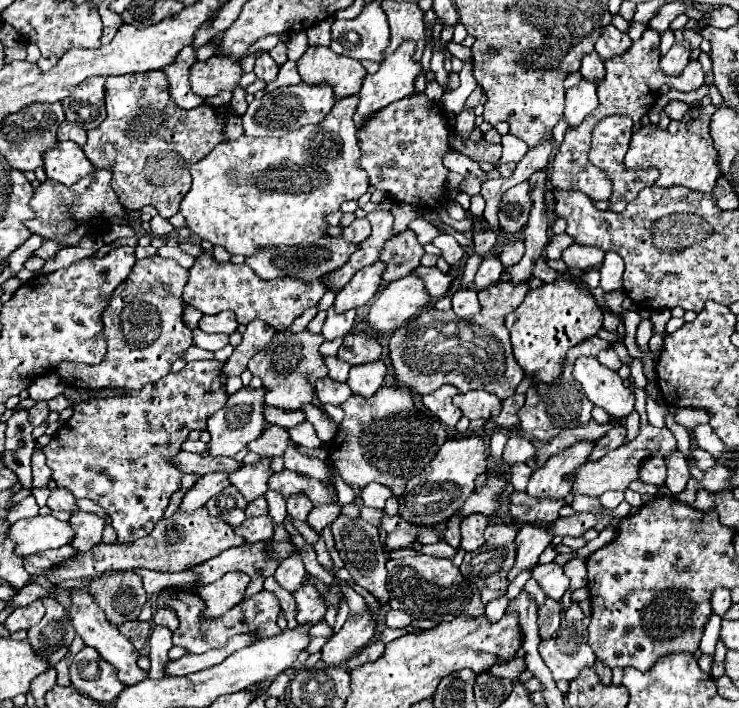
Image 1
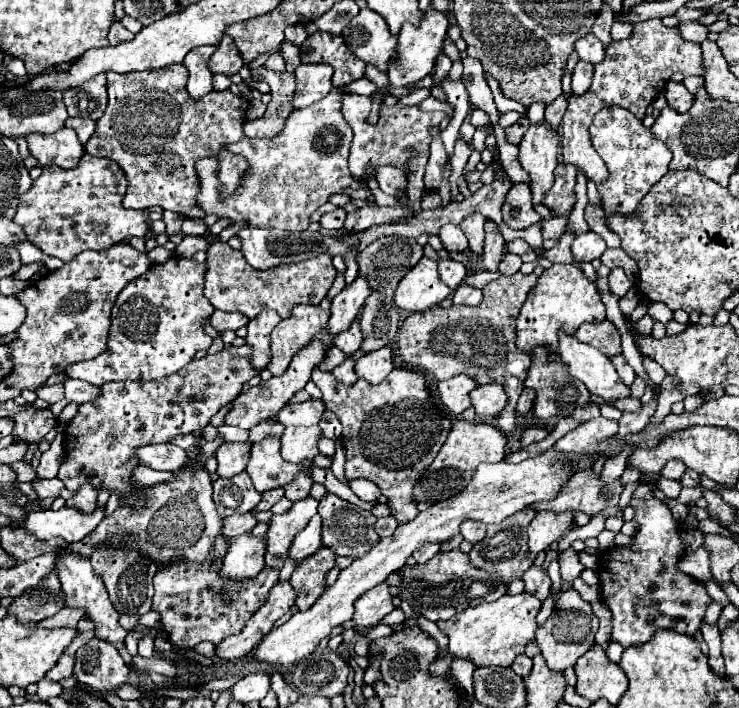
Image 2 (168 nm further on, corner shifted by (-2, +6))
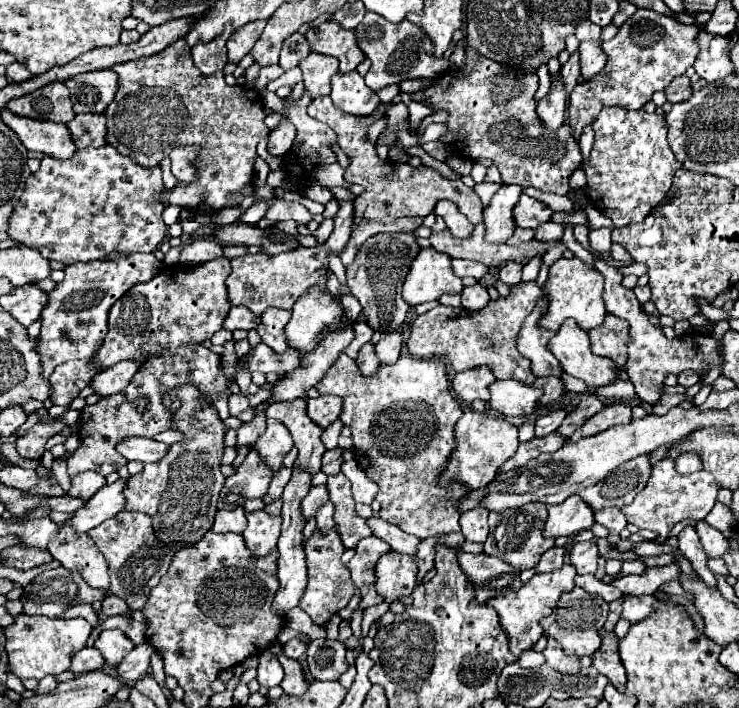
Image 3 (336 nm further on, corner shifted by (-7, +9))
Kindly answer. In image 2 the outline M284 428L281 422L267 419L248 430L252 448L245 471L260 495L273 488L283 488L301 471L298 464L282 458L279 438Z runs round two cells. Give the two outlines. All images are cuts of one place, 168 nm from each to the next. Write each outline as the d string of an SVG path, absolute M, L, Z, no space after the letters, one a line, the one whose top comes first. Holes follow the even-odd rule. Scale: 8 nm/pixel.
M272 419L263 420L263 422L248 430L250 442L257 443L268 436L279 439L283 434L284 428L284 425L279 421L273 421Z
M271 436L252 443L249 462L245 469L260 495L273 488L283 488L299 474L298 464L287 462L281 455L280 439Z

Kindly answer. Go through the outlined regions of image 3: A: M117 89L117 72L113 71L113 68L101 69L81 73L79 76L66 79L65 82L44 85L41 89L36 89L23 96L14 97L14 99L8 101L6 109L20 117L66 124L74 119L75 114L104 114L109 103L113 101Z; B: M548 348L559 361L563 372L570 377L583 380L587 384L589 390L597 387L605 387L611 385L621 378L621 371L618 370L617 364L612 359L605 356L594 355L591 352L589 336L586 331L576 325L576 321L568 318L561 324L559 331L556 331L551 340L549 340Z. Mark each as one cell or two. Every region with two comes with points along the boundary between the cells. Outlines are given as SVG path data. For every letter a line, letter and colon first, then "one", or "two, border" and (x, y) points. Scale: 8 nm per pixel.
A: two, border (64, 82), (69, 92), (71, 107), (76, 113)
B: one

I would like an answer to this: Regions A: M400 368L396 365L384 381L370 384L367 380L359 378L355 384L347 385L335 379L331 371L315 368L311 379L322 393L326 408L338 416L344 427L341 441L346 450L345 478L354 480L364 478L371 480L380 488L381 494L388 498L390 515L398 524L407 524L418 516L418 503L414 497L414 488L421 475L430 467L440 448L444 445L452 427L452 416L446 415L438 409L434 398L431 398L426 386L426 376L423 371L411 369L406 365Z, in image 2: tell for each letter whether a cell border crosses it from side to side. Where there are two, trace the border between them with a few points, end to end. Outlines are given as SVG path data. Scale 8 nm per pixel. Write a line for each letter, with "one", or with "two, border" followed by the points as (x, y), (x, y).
A: one

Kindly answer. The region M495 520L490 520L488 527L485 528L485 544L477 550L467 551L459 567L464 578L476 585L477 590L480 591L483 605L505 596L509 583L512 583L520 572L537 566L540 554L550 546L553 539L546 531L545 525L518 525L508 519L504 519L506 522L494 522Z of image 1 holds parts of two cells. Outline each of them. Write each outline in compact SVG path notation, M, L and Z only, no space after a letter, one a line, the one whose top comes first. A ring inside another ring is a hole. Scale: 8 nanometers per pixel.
M504 519L506 522L494 522L495 520L490 520L488 527L485 528L485 544L477 550L467 551L459 567L464 578L467 578L471 584L476 585L477 590L480 591L483 605L505 596L509 585L507 576L516 556L515 538L518 524L508 519Z
M521 524L517 527L516 556L514 564L508 573L507 580L512 583L520 572L537 566L540 554L542 554L550 543L552 535L546 531L545 525Z

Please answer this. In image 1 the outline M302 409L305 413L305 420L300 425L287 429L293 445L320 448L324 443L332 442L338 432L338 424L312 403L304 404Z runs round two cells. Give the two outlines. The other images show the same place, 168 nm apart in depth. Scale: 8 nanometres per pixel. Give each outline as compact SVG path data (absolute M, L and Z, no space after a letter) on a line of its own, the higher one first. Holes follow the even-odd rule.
M312 403L302 406L305 413L305 420L314 426L316 436L322 440L322 443L330 443L334 440L338 424L334 422L325 412L314 406Z
M303 420L300 425L293 426L292 429L287 429L288 435L293 445L300 445L308 448L320 448L323 446L322 440L316 436L314 426Z

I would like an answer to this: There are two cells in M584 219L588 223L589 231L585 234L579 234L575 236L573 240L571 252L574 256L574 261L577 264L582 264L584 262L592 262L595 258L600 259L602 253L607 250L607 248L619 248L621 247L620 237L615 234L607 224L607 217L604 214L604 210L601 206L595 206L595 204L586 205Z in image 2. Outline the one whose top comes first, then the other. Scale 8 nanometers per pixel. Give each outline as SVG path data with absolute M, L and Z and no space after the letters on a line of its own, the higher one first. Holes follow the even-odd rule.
M588 202L585 208L584 219L588 223L589 231L593 231L607 241L607 248L621 247L620 237L608 227L607 217L601 206L595 206L595 204Z
M586 231L585 234L579 234L575 237L571 252L577 264L590 263L595 258L600 259L602 253L607 250L607 241L593 231Z

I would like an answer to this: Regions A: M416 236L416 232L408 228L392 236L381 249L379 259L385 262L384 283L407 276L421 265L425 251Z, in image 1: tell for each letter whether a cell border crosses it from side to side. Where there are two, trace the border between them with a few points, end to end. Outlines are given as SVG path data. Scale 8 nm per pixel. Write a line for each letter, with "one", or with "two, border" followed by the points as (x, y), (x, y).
A: one

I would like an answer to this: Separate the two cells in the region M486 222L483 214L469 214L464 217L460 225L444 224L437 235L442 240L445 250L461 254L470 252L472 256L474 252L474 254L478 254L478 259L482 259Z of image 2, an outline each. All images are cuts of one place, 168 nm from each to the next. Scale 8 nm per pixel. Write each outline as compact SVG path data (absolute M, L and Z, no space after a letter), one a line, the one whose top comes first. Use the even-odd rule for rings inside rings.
M474 213L464 217L464 220L459 225L463 228L466 238L468 238L470 254L472 256L473 252L474 254L478 254L478 259L482 259L483 257L484 224L486 222L486 217L483 214Z
M452 223L444 224L437 235L442 240L445 250L451 253L468 254L469 241L461 226Z

